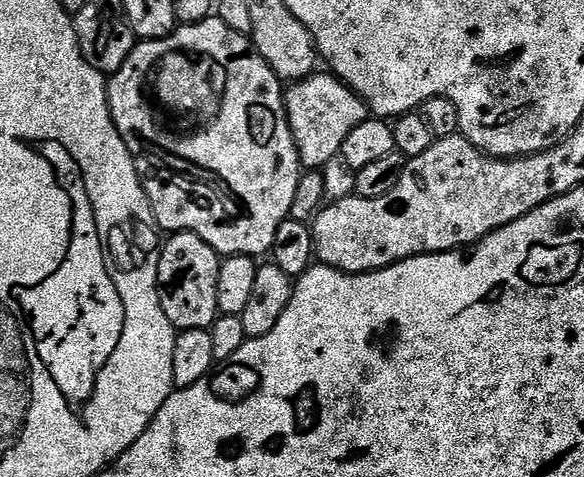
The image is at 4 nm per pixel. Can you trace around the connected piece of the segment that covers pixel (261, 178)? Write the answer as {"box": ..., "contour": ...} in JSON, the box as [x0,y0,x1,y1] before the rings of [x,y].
{"box":[107,16,303,256],"contour":[[[214,16],[199,24],[178,25],[177,29],[165,38],[138,41],[133,47],[131,56],[127,56],[127,60],[123,60],[123,68],[119,68],[119,72],[115,72],[108,79],[107,93],[109,95],[109,115],[113,117],[115,128],[123,140],[123,144],[127,144],[133,162],[137,165],[145,194],[149,198],[153,215],[162,231],[198,234],[204,242],[211,244],[211,248],[221,256],[231,254],[262,256],[261,254],[268,255],[272,251],[275,234],[279,232],[279,224],[283,224],[286,218],[294,213],[293,201],[296,200],[297,189],[301,186],[303,167],[293,139],[293,129],[289,127],[289,117],[285,111],[283,83],[276,72],[257,55],[252,41],[246,35],[227,28],[227,24],[223,24],[223,20]]]}

